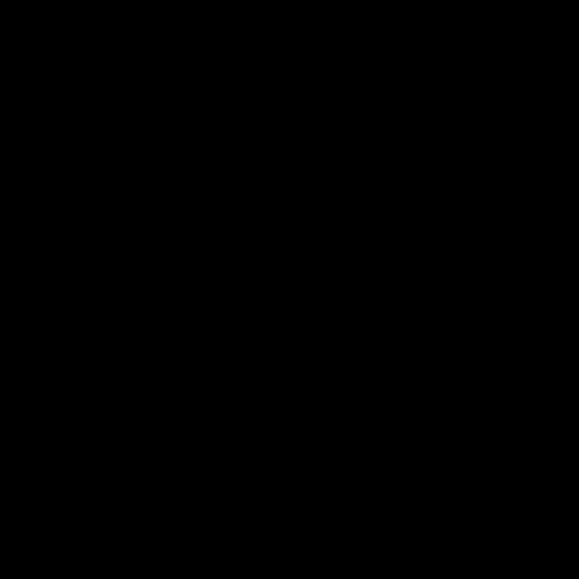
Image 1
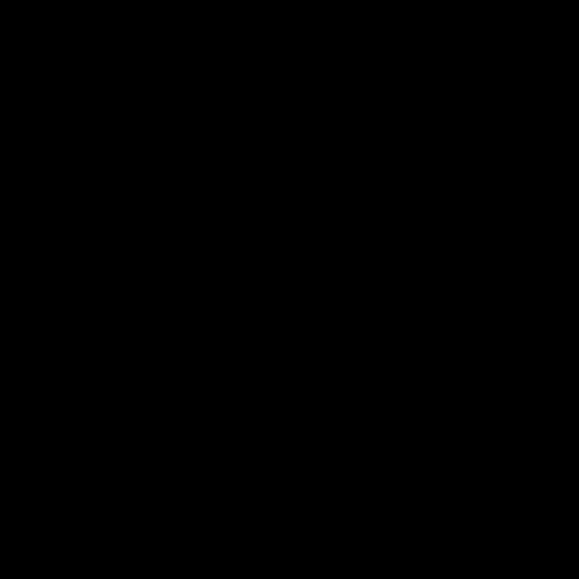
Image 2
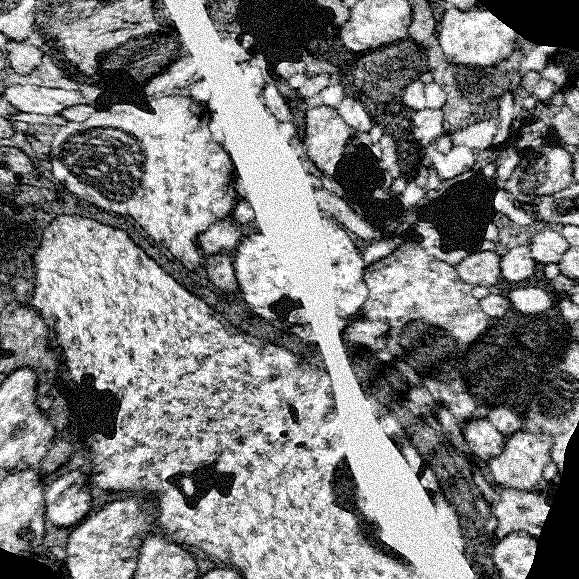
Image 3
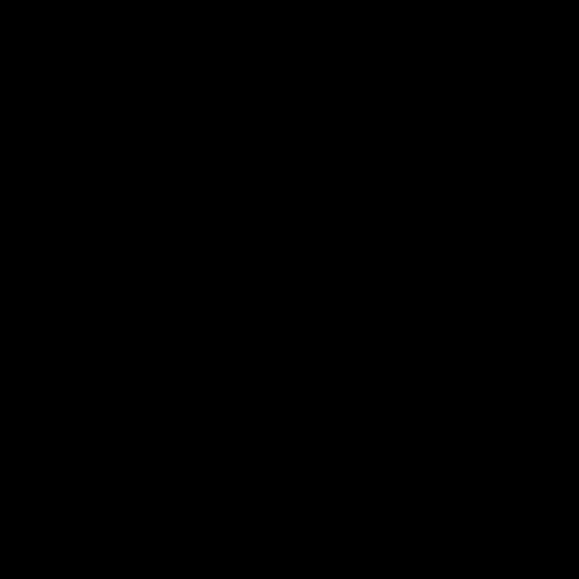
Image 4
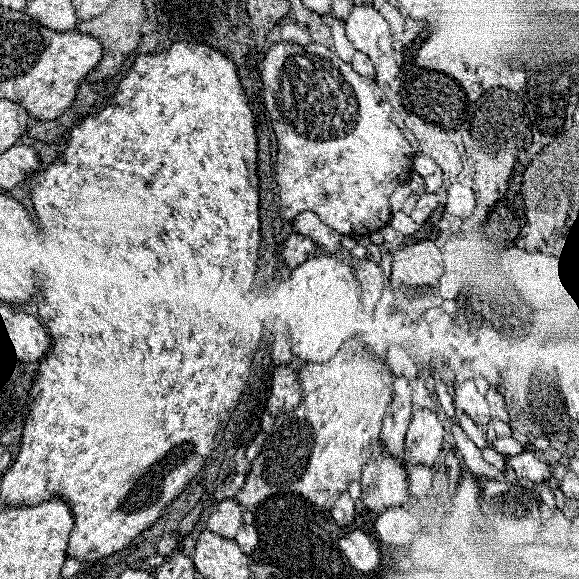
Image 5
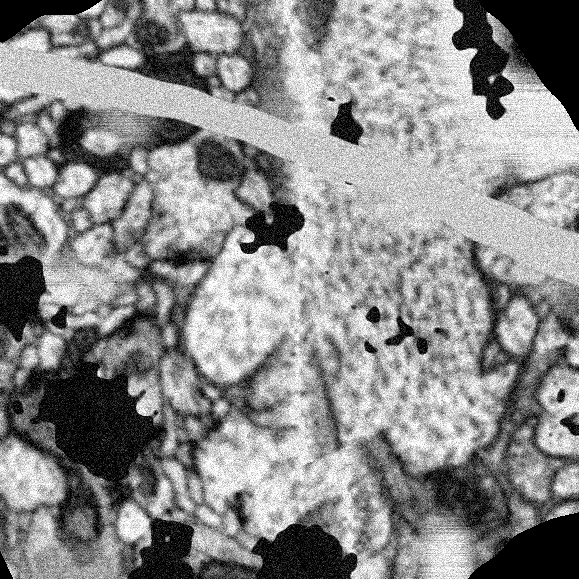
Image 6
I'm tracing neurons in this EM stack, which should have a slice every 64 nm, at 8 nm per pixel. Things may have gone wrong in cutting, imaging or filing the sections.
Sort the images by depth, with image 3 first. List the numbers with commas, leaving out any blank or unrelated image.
3, 5, 6

